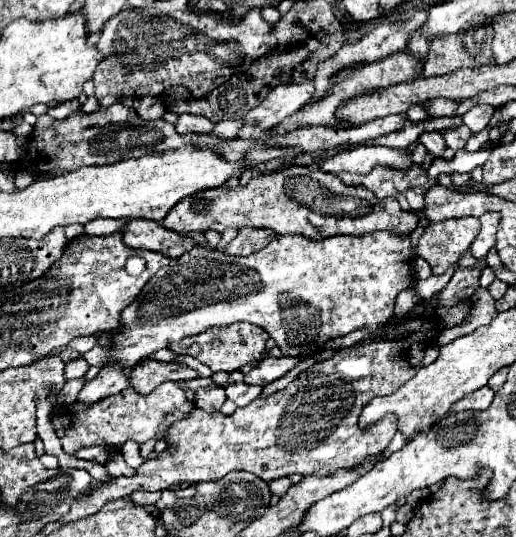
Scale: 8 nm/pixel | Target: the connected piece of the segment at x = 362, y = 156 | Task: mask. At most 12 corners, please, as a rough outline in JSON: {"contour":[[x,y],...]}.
{"contour":[[371,145],[325,161],[329,173],[365,175],[375,165],[407,169],[407,149]]}

